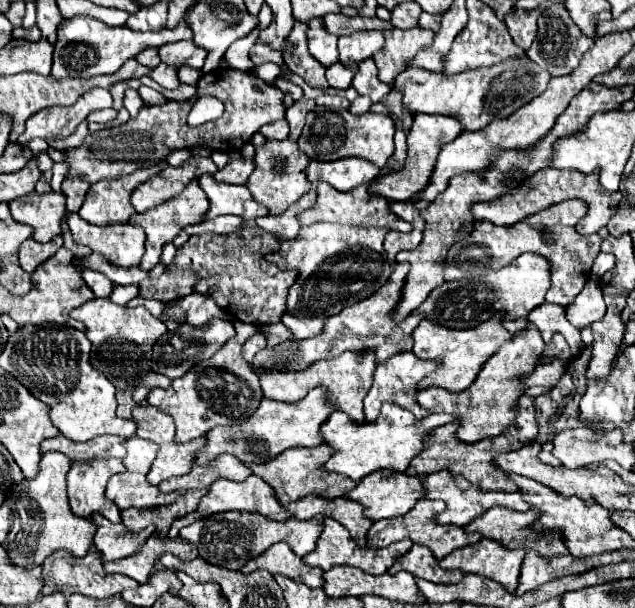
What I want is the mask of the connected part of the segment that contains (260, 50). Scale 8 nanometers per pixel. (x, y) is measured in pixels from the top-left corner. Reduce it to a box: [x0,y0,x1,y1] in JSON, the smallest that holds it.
[249,44,283,66]

